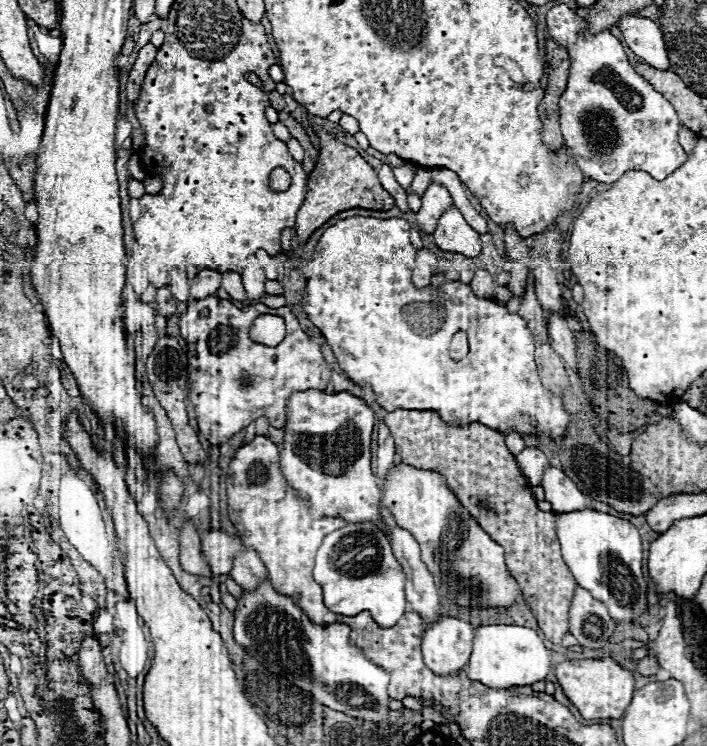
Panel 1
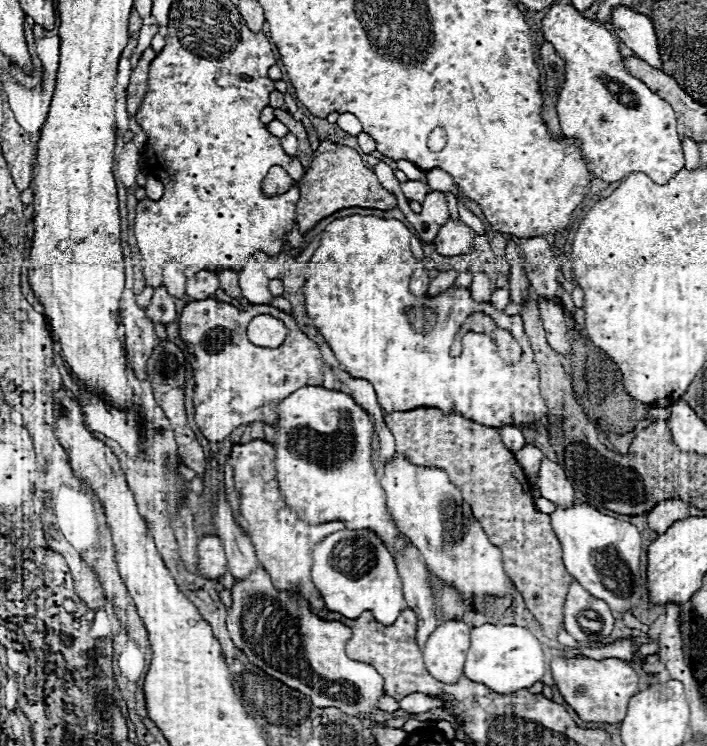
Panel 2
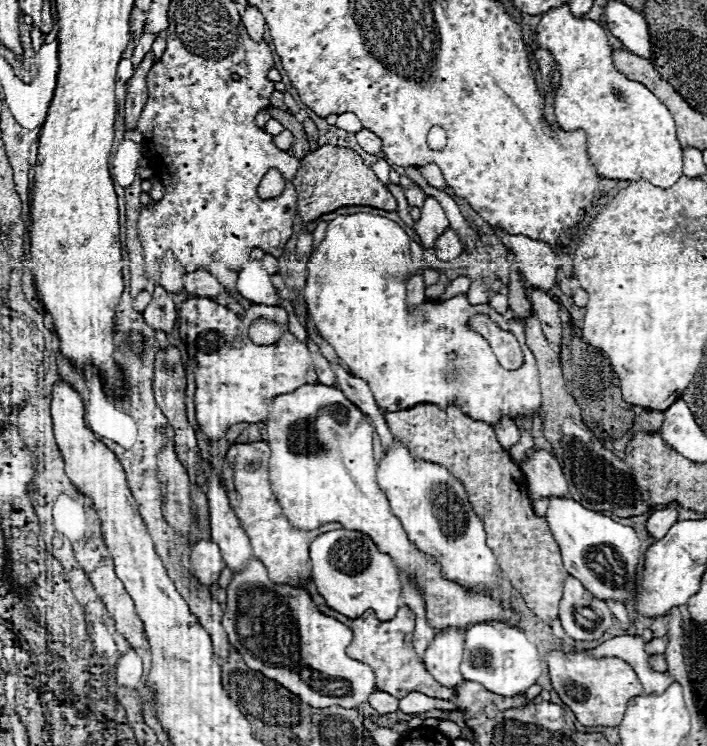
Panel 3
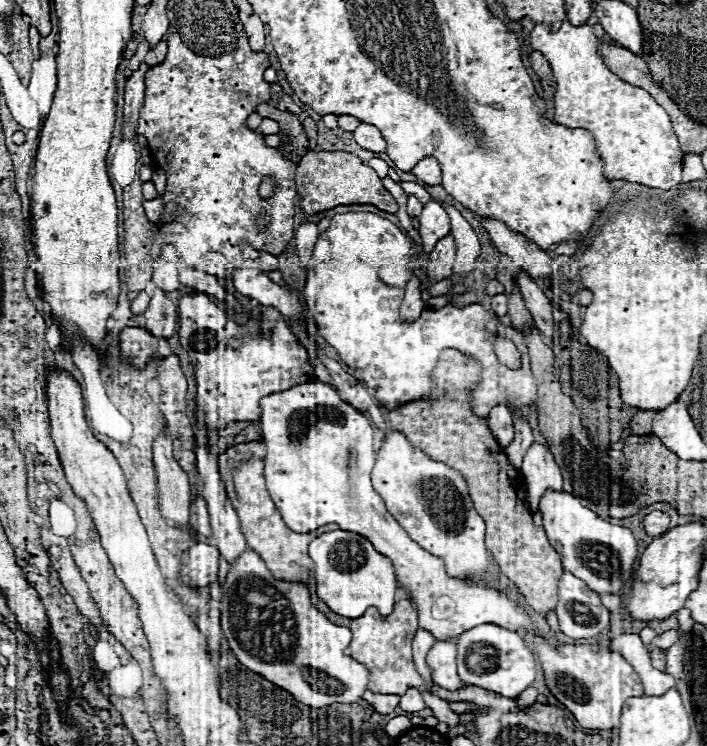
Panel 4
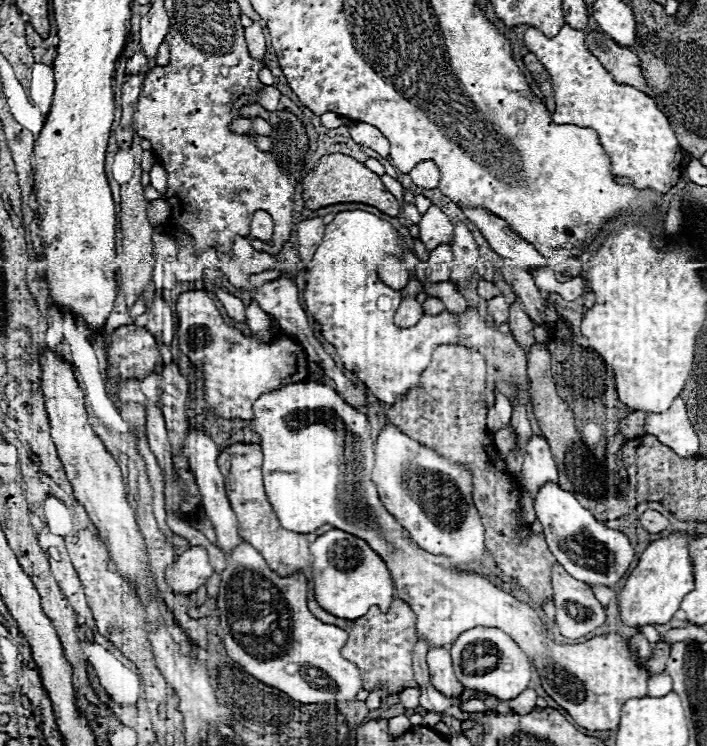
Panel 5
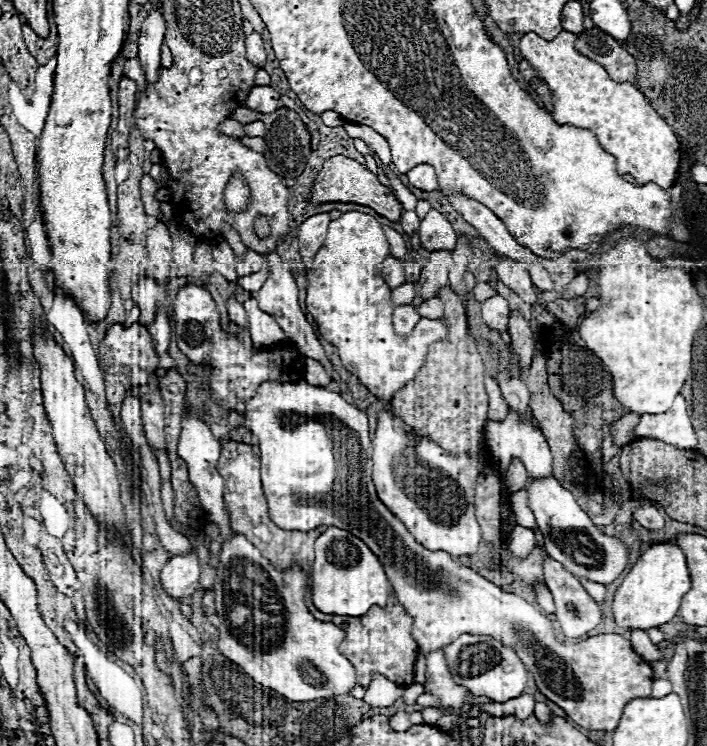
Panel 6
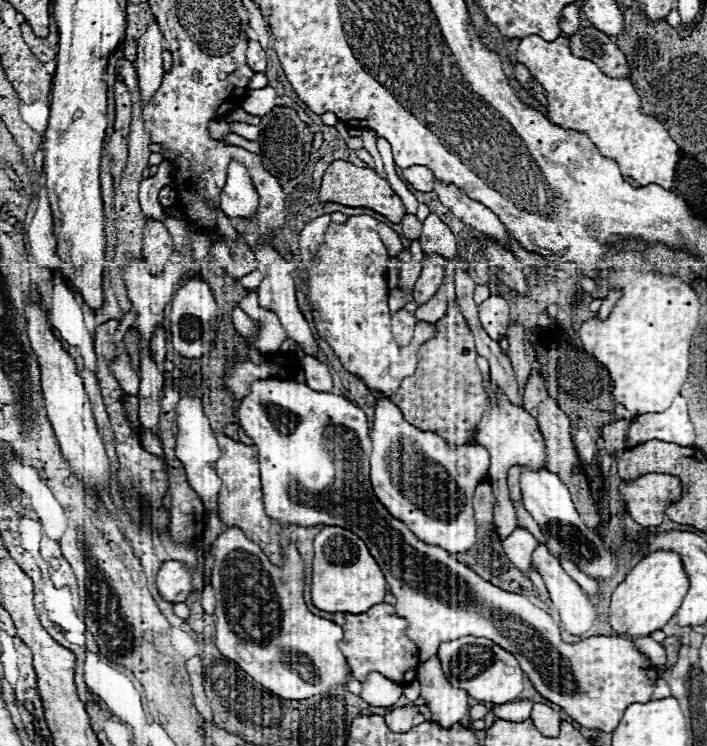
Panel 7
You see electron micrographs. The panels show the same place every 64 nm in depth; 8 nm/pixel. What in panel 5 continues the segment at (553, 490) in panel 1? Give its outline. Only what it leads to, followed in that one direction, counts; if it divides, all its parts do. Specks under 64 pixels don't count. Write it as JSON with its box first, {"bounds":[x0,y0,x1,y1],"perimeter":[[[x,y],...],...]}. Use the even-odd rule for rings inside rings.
{"bounds":[524,436,558,498],"perimeter":[[[532,436],[524,448],[524,490],[534,498],[534,494],[548,482],[558,484],[558,468],[552,452],[544,438]]]}

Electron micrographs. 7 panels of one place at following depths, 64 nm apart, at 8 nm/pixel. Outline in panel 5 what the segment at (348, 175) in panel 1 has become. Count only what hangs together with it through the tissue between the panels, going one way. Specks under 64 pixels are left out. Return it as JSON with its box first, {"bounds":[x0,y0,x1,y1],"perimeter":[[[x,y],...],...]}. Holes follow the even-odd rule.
{"bounds":[300,152,400,216],"perimeter":[[[340,152],[322,156],[310,172],[302,172],[300,182],[302,182],[302,188],[304,188],[302,198],[304,198],[304,204],[306,204],[308,210],[326,208],[326,206],[332,206],[332,204],[362,202],[362,204],[378,208],[380,212],[384,212],[388,216],[398,216],[398,212],[400,212],[400,206],[398,206],[396,198],[382,186],[380,176],[376,176],[374,172],[370,172],[356,158],[344,156]]]}

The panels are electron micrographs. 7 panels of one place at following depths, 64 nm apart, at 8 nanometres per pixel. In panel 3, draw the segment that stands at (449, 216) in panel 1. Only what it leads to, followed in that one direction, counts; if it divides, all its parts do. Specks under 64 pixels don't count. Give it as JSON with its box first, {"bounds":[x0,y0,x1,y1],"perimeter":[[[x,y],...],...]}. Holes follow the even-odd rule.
{"bounds":[434,228,464,262],"perimeter":[[[446,228],[434,244],[434,252],[442,262],[452,262],[456,256],[460,256],[464,252],[464,244],[458,238],[458,232],[452,228]]]}

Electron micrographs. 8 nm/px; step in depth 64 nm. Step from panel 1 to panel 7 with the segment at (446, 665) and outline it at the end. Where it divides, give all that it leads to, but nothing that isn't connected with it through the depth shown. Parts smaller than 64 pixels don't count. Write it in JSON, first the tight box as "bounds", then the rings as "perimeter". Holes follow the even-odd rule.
{"bounds":[418,656,468,728],"perimeter":[[[432,656],[418,668],[418,682],[422,684],[422,698],[434,714],[434,722],[450,728],[468,714],[468,692],[454,688],[440,668],[440,658]]]}

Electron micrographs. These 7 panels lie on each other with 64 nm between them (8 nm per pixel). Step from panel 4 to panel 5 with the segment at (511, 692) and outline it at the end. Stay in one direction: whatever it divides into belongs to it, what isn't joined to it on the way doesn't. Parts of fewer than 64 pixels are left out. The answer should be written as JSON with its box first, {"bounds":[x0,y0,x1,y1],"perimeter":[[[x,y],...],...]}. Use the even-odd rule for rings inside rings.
{"bounds":[450,628,534,700],"perimeter":[[[472,628],[472,630],[460,634],[458,640],[452,644],[450,652],[452,652],[454,672],[456,672],[458,680],[464,684],[464,688],[486,692],[500,700],[516,698],[522,690],[528,688],[528,682],[532,678],[534,666],[528,660],[528,656],[524,656],[520,646],[508,634],[504,634],[496,628]],[[464,654],[474,654],[472,668],[470,668],[470,660],[464,660]],[[478,666],[496,666],[496,668],[486,670],[486,672],[484,670],[476,672]]]}

